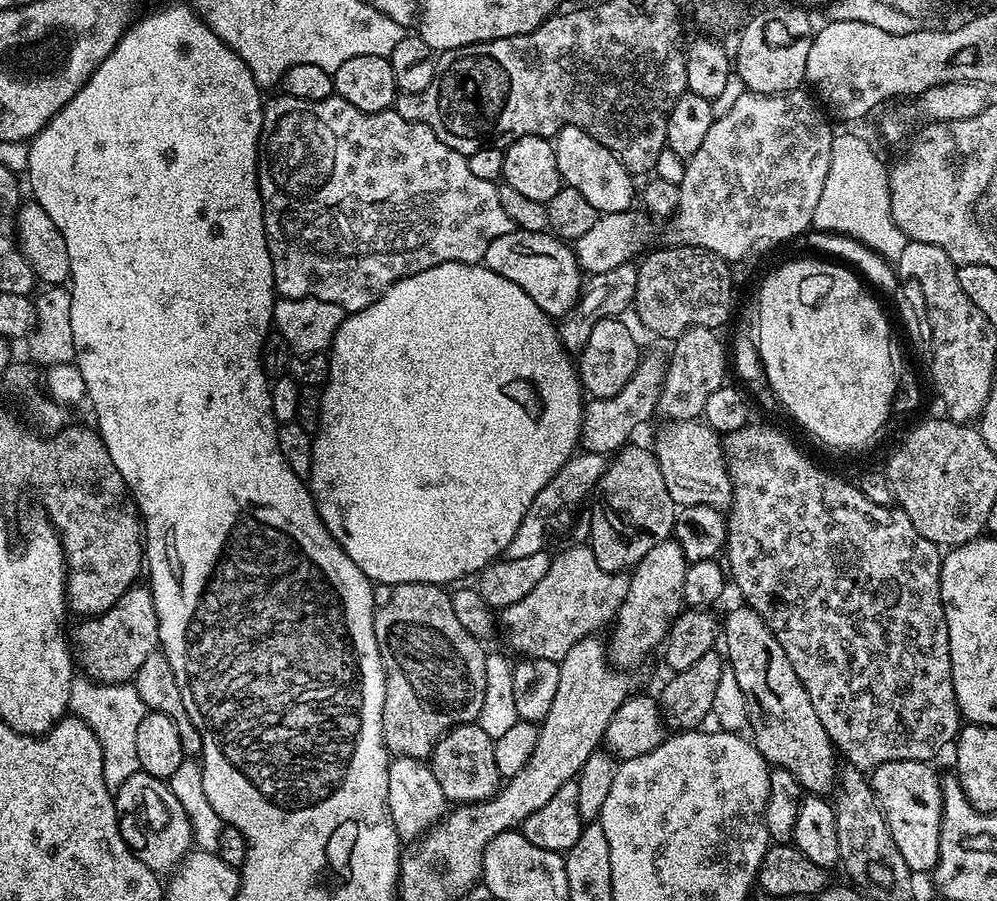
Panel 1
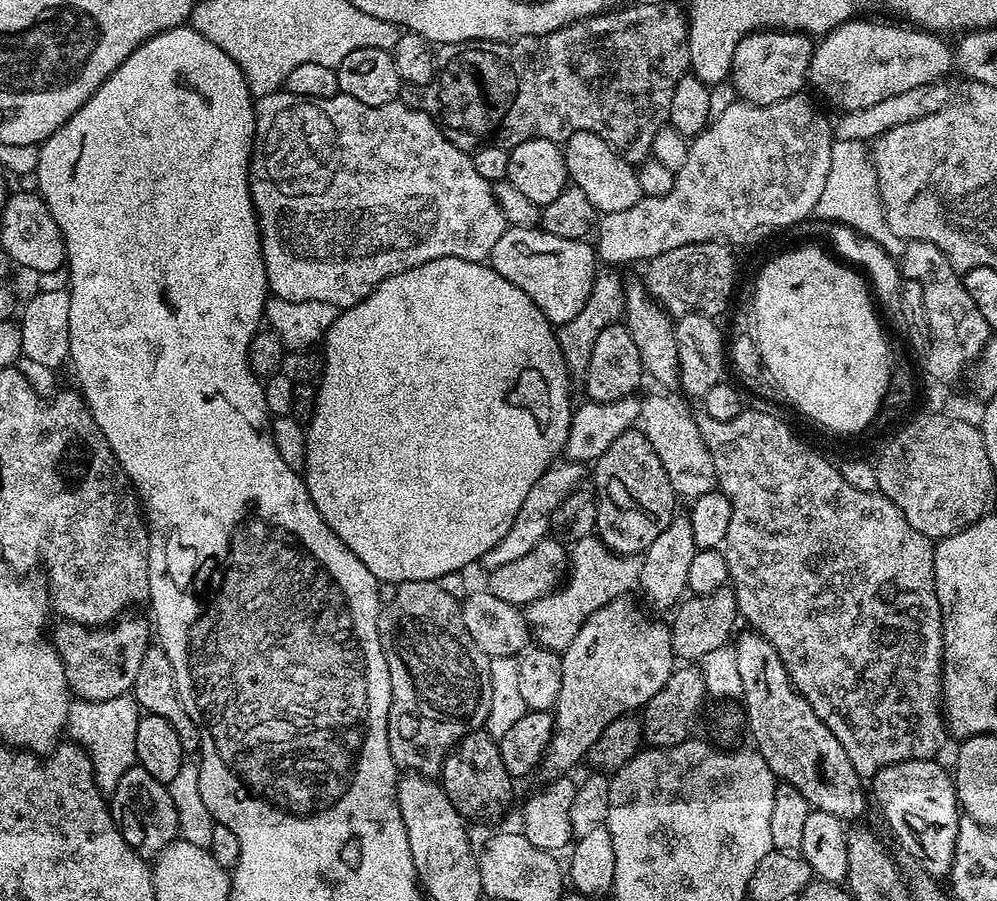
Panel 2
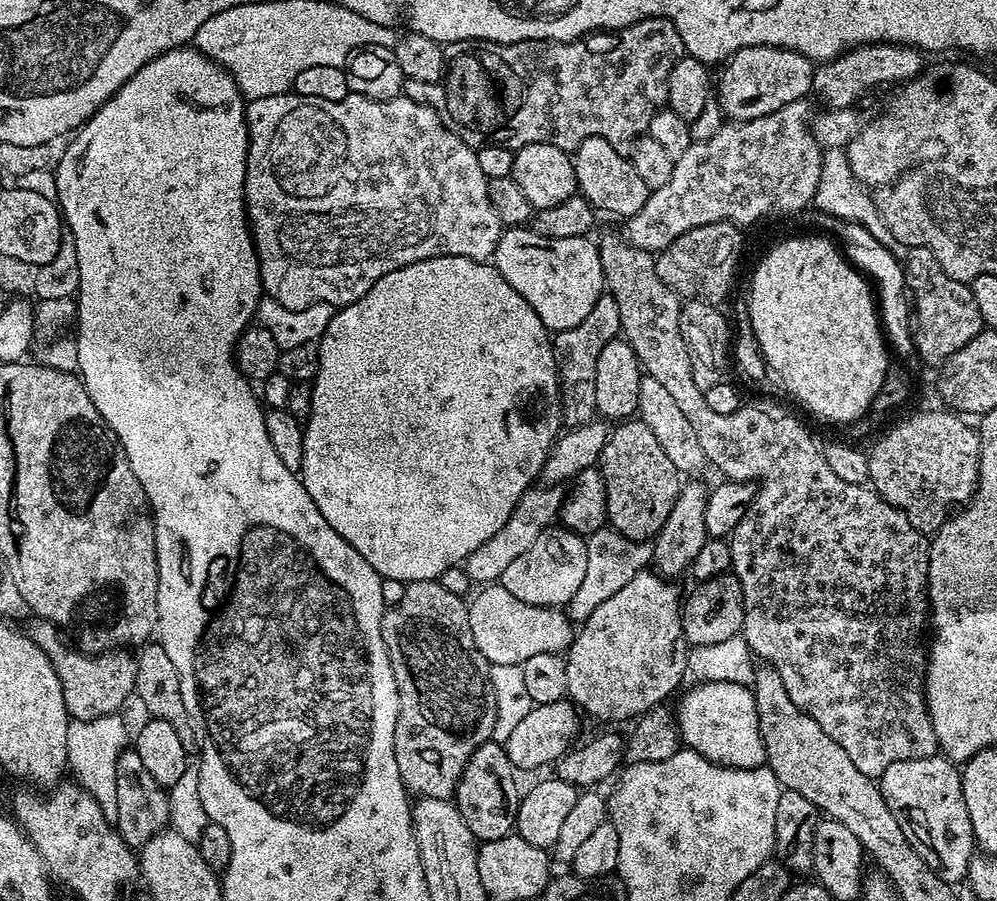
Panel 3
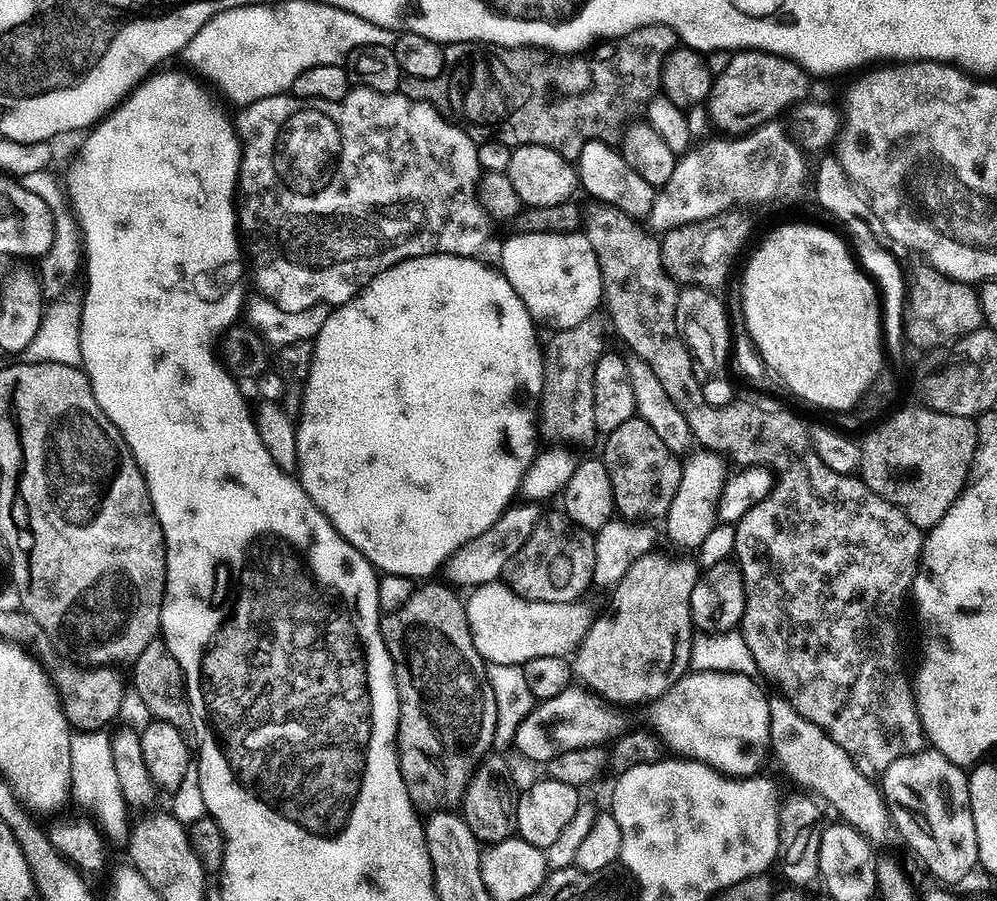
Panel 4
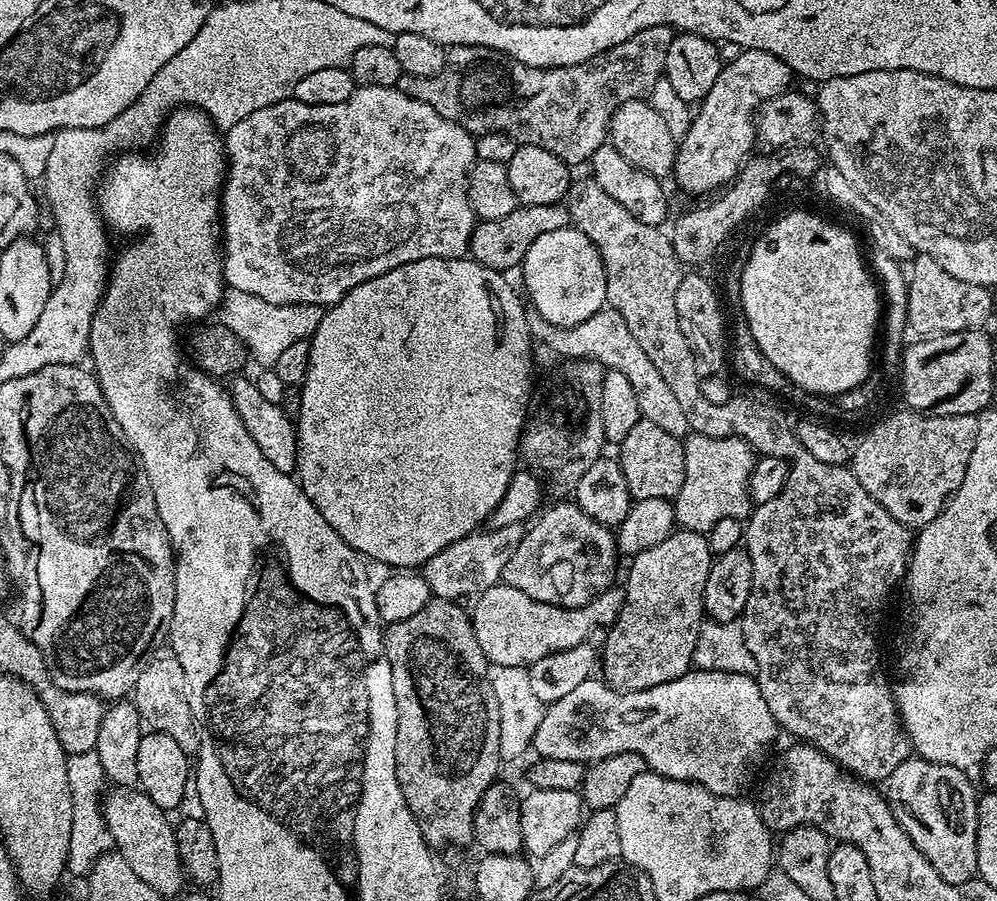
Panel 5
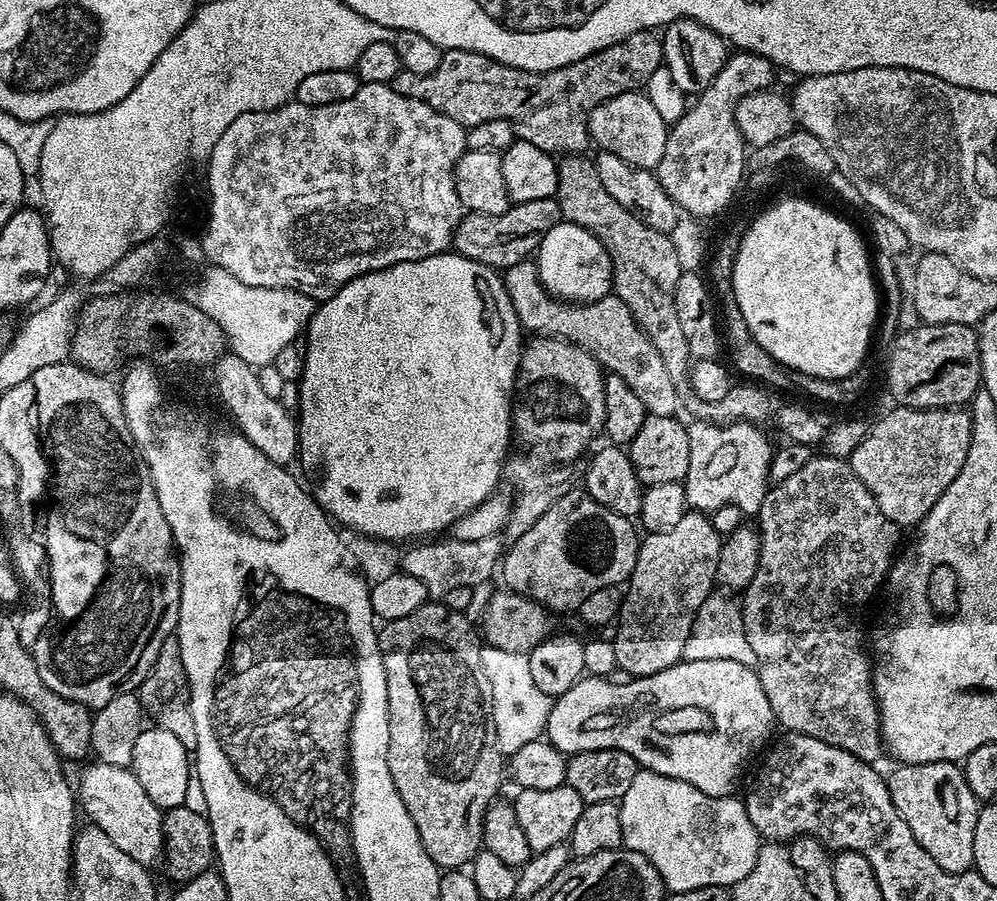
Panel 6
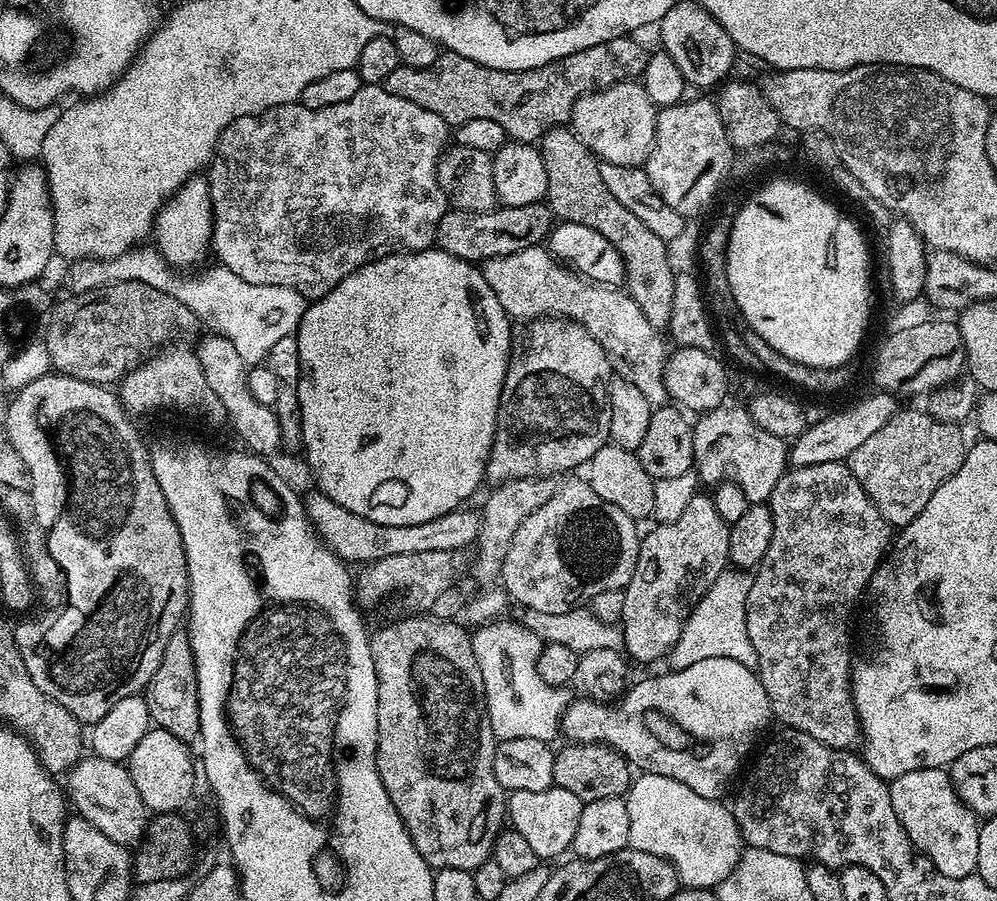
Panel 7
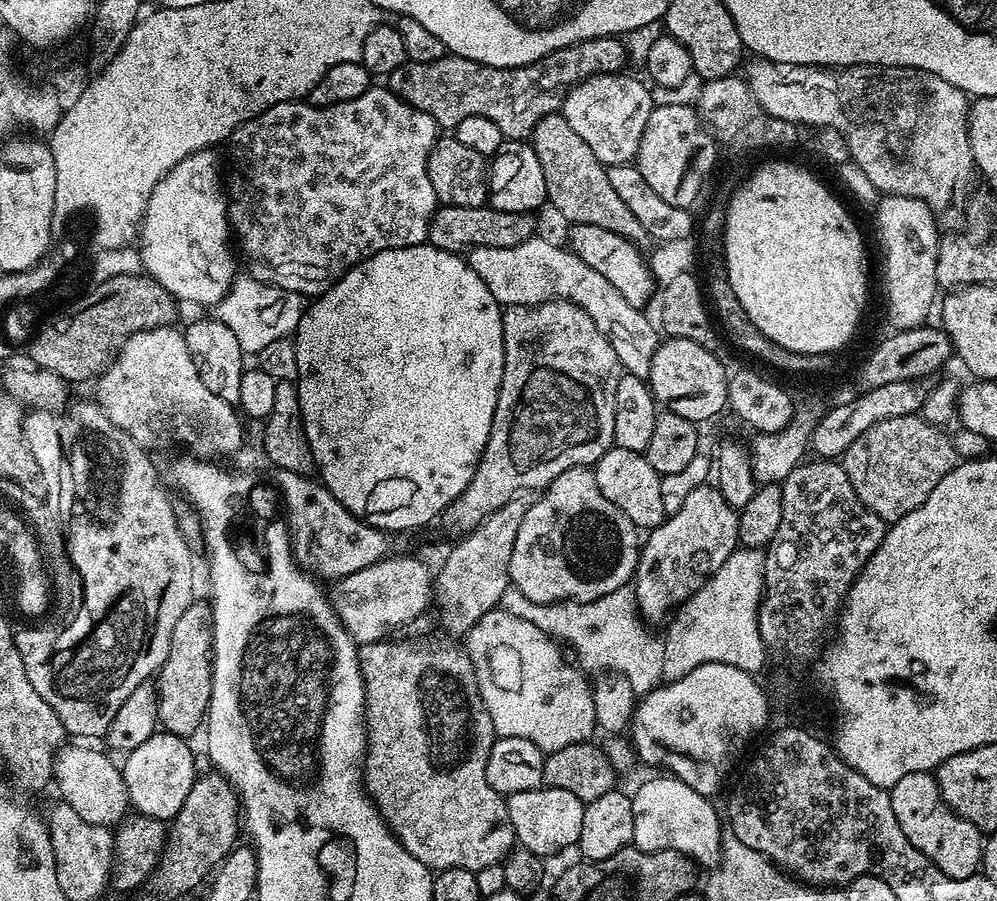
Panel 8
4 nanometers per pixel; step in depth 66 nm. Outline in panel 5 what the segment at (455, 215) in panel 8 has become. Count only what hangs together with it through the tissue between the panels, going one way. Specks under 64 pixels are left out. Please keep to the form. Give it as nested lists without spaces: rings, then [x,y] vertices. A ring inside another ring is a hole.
[[[563,202],[559,204],[547,204],[546,206],[534,206],[533,204],[520,204],[506,218],[494,218],[493,220],[480,220],[468,243],[468,252],[471,259],[477,260],[485,268],[494,268],[498,272],[507,273],[523,261],[526,250],[542,234],[550,234],[554,230],[562,230],[571,225],[572,219],[568,213],[568,207]]]

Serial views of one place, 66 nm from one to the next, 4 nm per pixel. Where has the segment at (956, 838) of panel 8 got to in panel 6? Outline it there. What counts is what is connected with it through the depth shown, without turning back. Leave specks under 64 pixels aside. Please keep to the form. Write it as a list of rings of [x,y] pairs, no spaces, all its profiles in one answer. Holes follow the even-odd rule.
[[[950,760],[900,764],[886,781],[898,814],[906,820],[923,850],[942,866],[942,870],[957,874],[969,871],[973,867],[974,826],[981,805],[966,782],[963,767]]]

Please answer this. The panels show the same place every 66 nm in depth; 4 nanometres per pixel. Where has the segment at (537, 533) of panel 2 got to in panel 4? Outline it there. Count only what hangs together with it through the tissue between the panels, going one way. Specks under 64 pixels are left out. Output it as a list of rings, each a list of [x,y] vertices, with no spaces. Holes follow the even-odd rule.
[[[520,502],[509,506],[498,518],[498,522],[490,526],[490,530],[482,530],[478,538],[466,542],[466,546],[462,546],[448,559],[442,569],[443,575],[448,575],[447,583],[457,589],[464,588],[463,590],[497,583],[503,577],[504,567],[510,562],[510,558],[514,558],[514,554],[518,554],[518,550],[526,546],[526,538],[530,538],[536,523],[542,519],[540,508],[541,505],[536,502]]]

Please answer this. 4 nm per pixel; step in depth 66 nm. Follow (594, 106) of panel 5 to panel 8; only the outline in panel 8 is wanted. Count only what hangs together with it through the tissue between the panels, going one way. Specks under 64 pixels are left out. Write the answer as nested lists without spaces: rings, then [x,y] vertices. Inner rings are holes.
[[[599,36],[593,40],[571,44],[569,48],[560,48],[548,56],[548,72],[544,72],[544,68],[533,68],[531,64],[525,66],[528,72],[519,72],[517,68],[499,68],[489,64],[479,64],[470,58],[451,54],[445,54],[434,62],[408,60],[402,66],[398,66],[398,70],[394,70],[387,76],[386,87],[402,102],[430,114],[430,118],[434,118],[437,129],[455,130],[458,122],[462,122],[462,118],[477,116],[490,118],[490,122],[494,122],[494,126],[498,126],[498,130],[502,130],[502,134],[509,141],[524,142],[541,127],[540,120],[547,121],[553,114],[561,111],[562,101],[573,85],[600,73],[623,73],[625,71],[624,63],[628,60],[628,52],[624,49],[622,41],[623,39],[614,36]]]

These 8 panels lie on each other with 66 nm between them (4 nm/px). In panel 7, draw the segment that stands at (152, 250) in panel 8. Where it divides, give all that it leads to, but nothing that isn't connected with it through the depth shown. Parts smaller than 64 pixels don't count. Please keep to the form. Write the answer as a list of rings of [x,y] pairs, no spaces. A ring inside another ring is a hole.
[[[203,175],[190,177],[160,207],[154,225],[154,246],[166,258],[166,262],[177,270],[199,269],[205,263],[203,260],[209,259],[212,246],[212,198],[208,181]]]

